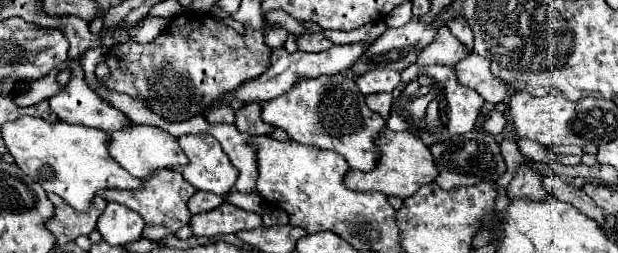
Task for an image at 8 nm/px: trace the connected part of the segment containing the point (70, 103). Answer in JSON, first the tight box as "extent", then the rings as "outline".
{"extent":[48,57,130,131],"outline":[[[80,57],[72,59],[72,65],[70,65],[72,77],[70,77],[68,85],[62,91],[58,91],[56,95],[52,95],[48,99],[50,109],[58,115],[60,121],[76,123],[76,125],[88,125],[88,127],[96,127],[96,129],[102,129],[102,131],[118,131],[118,129],[130,125],[128,117],[124,117],[122,111],[118,111],[116,107],[112,107],[104,99],[100,99],[96,93],[92,93],[92,89],[84,81],[84,69],[82,69],[82,65],[80,65],[78,59]]]}

